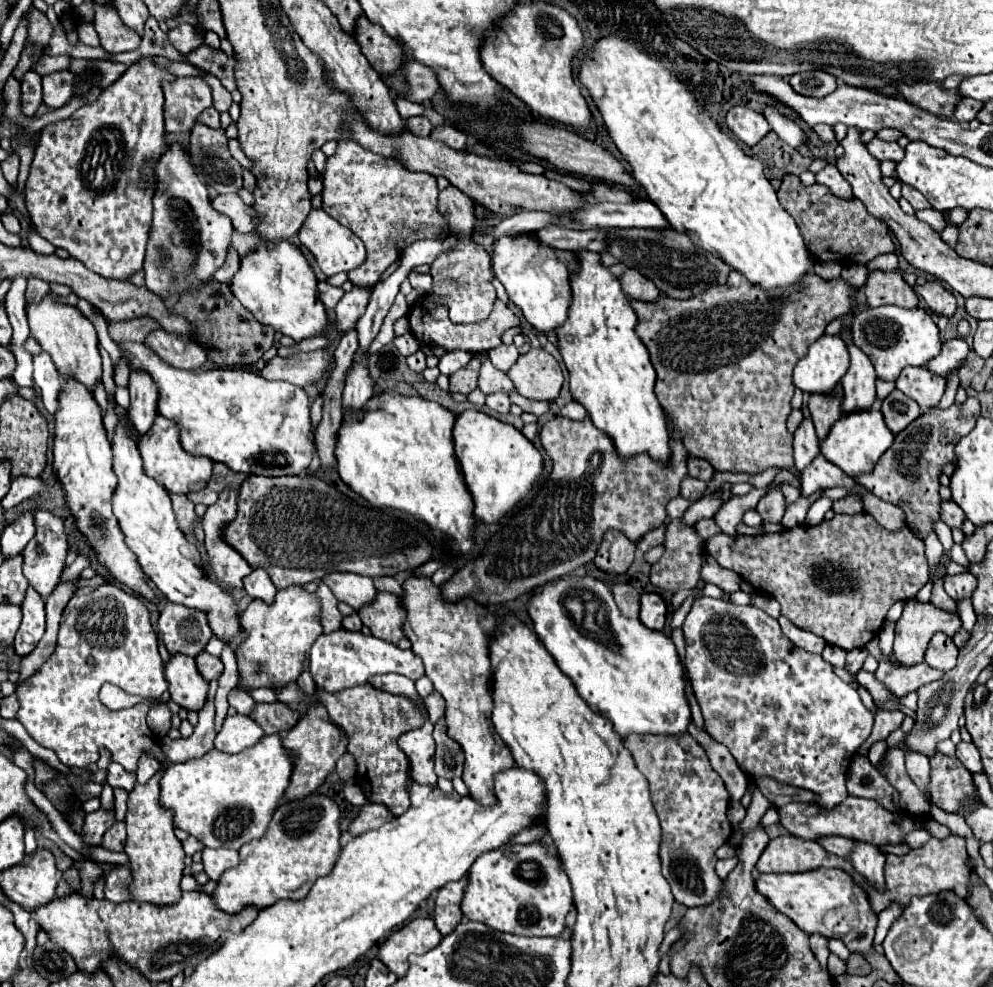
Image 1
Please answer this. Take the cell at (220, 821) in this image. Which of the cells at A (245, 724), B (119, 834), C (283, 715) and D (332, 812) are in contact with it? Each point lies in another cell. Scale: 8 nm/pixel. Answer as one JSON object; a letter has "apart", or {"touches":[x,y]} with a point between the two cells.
{"A":{"touches":[240,750]},"B":"apart","C":{"touches":[273,733]},"D":{"touches":[264,832]}}

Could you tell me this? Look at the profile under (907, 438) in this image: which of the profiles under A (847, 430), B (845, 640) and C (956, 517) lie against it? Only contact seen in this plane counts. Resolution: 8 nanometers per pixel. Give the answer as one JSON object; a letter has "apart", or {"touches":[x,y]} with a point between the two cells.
{"A":{"touches":[878,460]},"B":{"touches":[913,533]},"C":{"touches":[940,510]}}

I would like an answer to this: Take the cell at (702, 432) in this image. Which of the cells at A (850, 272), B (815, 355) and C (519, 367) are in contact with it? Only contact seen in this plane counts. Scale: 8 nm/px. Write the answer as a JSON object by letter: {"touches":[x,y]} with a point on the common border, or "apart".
{"A":{"touches":[847,284]},"B":{"touches":[801,358]},"C":"apart"}

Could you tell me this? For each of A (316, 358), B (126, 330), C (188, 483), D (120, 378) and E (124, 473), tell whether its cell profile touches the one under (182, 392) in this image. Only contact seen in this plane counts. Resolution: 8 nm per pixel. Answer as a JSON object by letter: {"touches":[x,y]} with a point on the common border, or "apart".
{"A":{"touches":[281,380]},"B":{"touches":[131,341]},"C":{"touches":[180,442]},"D":{"touches":[126,361]},"E":"apart"}

